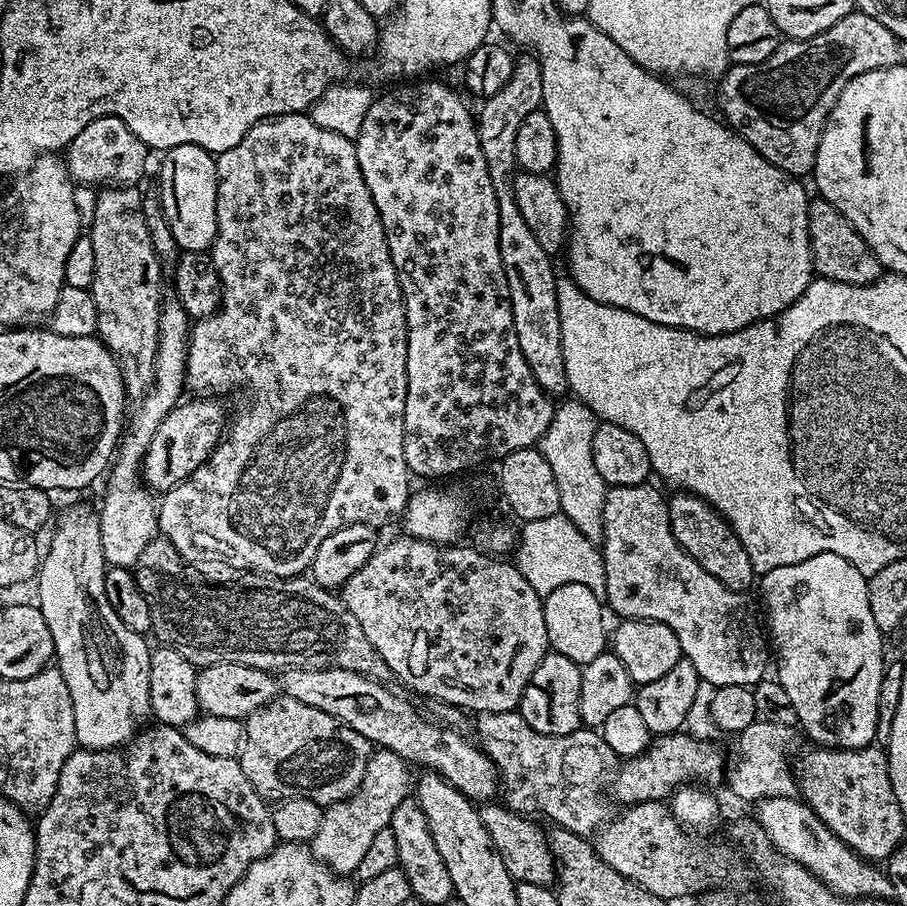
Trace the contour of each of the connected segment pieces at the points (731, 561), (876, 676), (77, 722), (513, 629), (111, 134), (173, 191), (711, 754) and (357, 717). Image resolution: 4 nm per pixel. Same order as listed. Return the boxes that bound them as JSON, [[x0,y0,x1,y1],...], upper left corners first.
[[668,491,758,593],[758,552,886,748],[36,504,152,750],[338,534,550,714],[66,116,150,186],[160,144,216,252],[611,734,726,806],[283,668,498,802]]

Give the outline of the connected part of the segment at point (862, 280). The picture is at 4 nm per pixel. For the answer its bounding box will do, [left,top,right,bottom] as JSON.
[808,198,880,284]

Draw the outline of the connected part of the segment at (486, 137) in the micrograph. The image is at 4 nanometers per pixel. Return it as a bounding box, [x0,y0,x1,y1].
[475,55,569,392]

